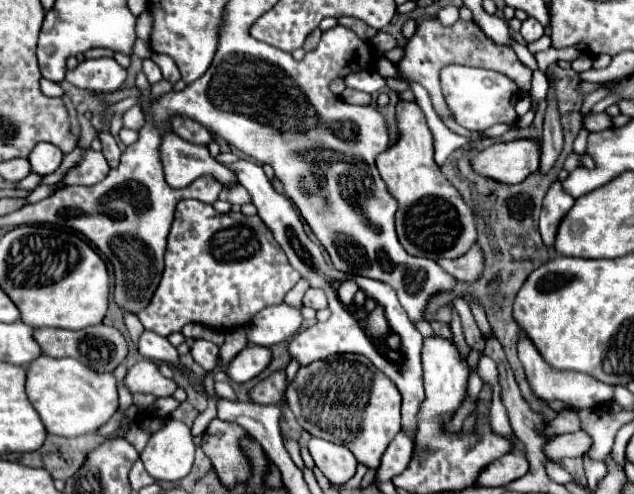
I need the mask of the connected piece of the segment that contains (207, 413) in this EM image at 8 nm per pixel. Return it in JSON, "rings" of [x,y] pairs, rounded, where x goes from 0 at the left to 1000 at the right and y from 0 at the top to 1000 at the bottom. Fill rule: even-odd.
{"rings":[[[349,725],[344,729],[344,737],[341,739],[341,745],[328,757],[330,765],[323,765],[322,769],[322,781],[326,794],[328,804],[328,824],[326,828],[315,836],[311,846],[306,850],[306,856],[303,860],[303,881],[306,885],[323,877],[323,870],[326,868],[330,856],[341,846],[342,842],[342,798],[338,787],[338,775],[334,761],[345,751],[353,749],[353,739],[350,737]]]}

